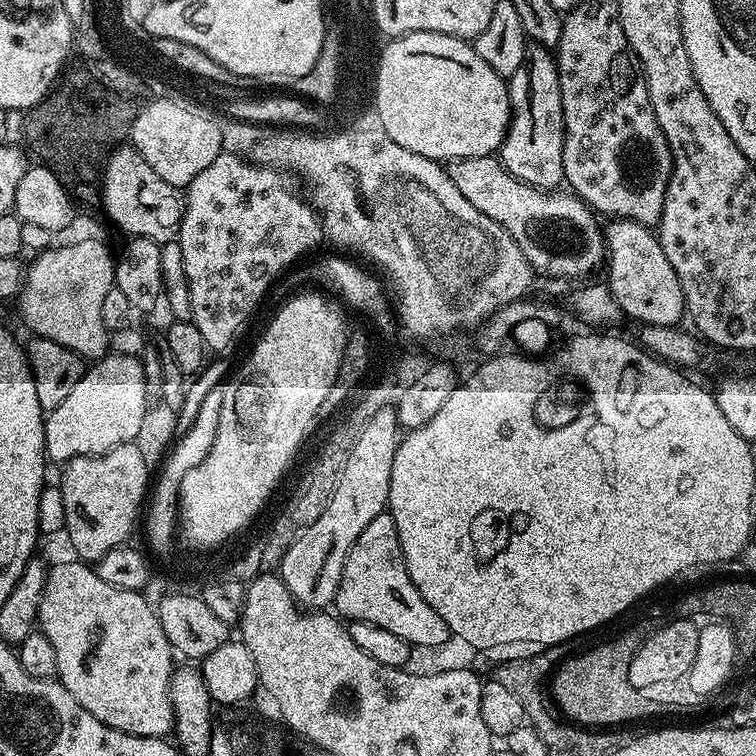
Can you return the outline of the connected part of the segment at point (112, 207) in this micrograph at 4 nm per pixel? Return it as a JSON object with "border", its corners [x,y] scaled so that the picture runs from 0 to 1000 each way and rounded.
{"border":[[[161,190],[144,202],[132,241],[135,275],[171,313],[196,313],[206,321],[231,316],[243,286],[242,253],[225,246],[200,224],[188,204],[172,190]]]}

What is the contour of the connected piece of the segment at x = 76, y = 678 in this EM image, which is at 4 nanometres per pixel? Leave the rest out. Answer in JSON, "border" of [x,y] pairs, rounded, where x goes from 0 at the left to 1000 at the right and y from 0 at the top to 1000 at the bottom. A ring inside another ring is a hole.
{"border":[[[111,743],[99,745],[70,745],[65,750],[56,796],[50,802],[50,835],[61,839],[66,854],[71,854],[79,905],[98,918],[108,939],[119,939],[130,955],[151,966],[179,974],[221,975],[233,962],[225,923],[230,864],[212,827],[208,806],[202,800],[200,804],[185,783],[156,780],[156,775],[135,770],[126,750]]]}

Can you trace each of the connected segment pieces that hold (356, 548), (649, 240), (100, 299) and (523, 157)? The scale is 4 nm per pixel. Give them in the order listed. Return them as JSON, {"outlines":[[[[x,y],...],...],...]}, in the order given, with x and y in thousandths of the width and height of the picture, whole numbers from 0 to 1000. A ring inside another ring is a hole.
{"outlines":[[[[512,675],[500,680],[500,685],[474,706],[474,717],[463,722],[442,804],[456,821],[478,820],[505,828],[505,833],[516,833],[516,839],[532,844],[542,854],[581,854],[595,840],[590,823],[585,823],[574,802],[553,786],[553,775],[548,775],[537,754],[526,696],[521,696],[519,679]]],[[[813,288],[803,292],[798,303],[799,321],[802,324],[802,356],[804,366],[802,374],[810,393],[817,399],[821,414],[836,423],[843,423],[843,430],[851,431],[864,429],[865,431],[881,431],[882,434],[898,430],[906,422],[905,390],[902,378],[897,373],[897,362],[892,362],[892,352],[881,336],[876,336],[872,311],[858,298],[845,296],[837,291],[816,291]]],[[[134,316],[127,317],[102,317],[98,324],[70,325],[49,333],[41,340],[42,351],[36,351],[32,361],[32,376],[26,380],[24,401],[26,401],[26,418],[32,422],[34,433],[42,438],[44,446],[54,444],[66,452],[77,452],[77,458],[87,458],[93,463],[98,463],[112,478],[126,479],[139,470],[146,460],[146,434],[138,430],[138,401],[143,397],[143,385],[147,388],[151,381],[151,339],[143,335],[143,328]]],[[[694,57],[690,87],[685,87],[685,93],[671,107],[671,114],[677,136],[677,159],[659,202],[661,216],[676,233],[704,249],[739,250],[747,242],[743,217],[746,152],[741,99],[731,65]]]]}

